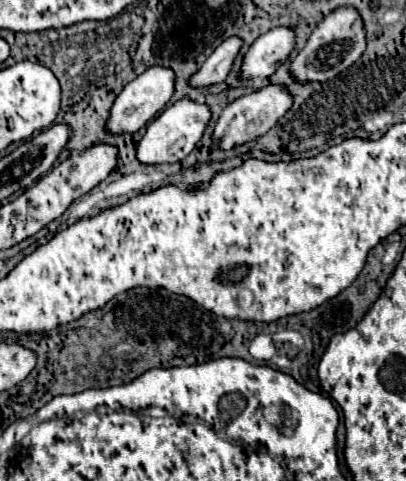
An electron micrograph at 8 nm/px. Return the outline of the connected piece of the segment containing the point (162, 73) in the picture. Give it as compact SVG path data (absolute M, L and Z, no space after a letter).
M149 67L147 71L143 71L141 75L137 75L131 83L125 85L125 89L119 93L119 97L115 99L113 107L111 107L111 117L107 123L107 129L113 133L135 133L141 127L145 127L171 99L173 89L175 89L175 71L171 67Z

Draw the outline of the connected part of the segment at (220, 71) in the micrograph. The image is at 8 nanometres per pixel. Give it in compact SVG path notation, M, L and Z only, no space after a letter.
M229 37L229 39L225 39L211 53L211 57L203 63L201 71L197 71L197 75L193 75L193 87L215 85L215 83L225 81L225 77L229 75L229 71L233 67L233 61L237 59L241 47L243 47L243 39L241 37Z

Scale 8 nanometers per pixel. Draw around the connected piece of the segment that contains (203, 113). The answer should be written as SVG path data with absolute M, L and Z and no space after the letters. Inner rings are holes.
M189 97L179 99L177 103L169 105L157 119L153 119L147 125L147 133L139 141L137 147L137 159L147 165L157 165L157 163L175 163L185 159L193 147L199 143L203 137L207 125L211 121L211 109L205 103L197 103Z

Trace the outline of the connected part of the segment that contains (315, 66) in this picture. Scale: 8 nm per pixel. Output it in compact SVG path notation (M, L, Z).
M337 7L315 27L305 49L301 49L299 55L293 59L291 73L299 83L333 79L335 75L351 67L363 55L365 47L367 47L367 37L361 13L353 7Z

